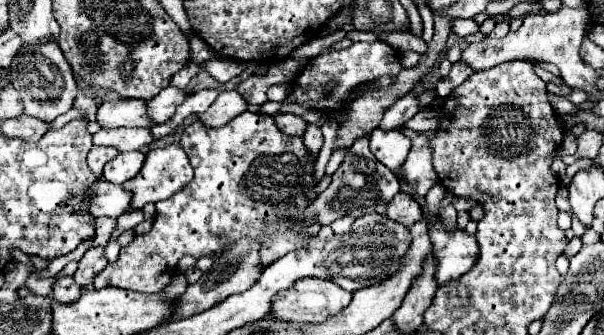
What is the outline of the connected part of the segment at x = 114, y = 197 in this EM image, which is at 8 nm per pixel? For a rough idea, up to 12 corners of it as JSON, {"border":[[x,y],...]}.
{"border":[[105,179],[91,185],[87,213],[119,217],[131,203],[131,193]]}

